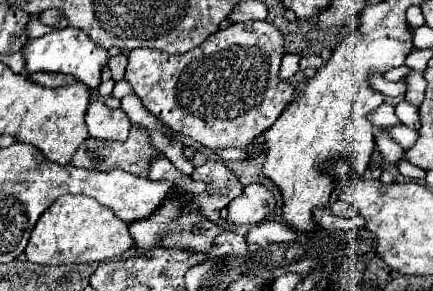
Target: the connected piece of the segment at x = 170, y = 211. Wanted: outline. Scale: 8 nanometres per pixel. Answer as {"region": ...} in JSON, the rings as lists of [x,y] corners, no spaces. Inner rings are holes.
{"region":[[[177,200],[161,206],[161,210],[157,210],[157,214],[153,214],[153,218],[129,224],[131,236],[135,240],[135,252],[137,254],[147,254],[155,244],[161,244],[165,248],[183,248],[183,250],[187,248],[193,252],[207,252],[213,238],[223,232],[223,228],[219,228],[219,224],[209,222],[207,218],[199,216],[199,212],[189,212],[189,214],[181,216],[183,208],[187,208],[187,206],[181,200],[179,200],[179,204],[175,204],[175,202]]]}

